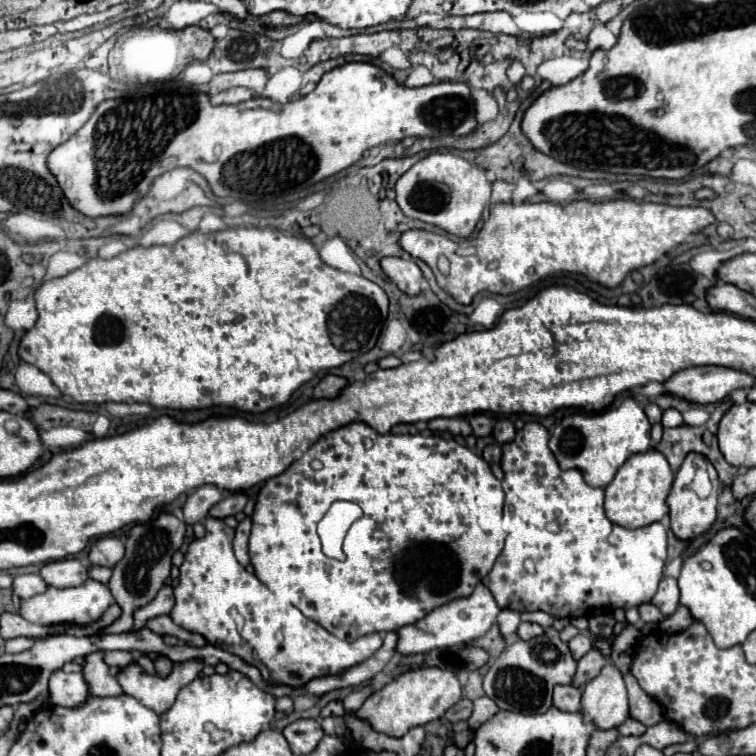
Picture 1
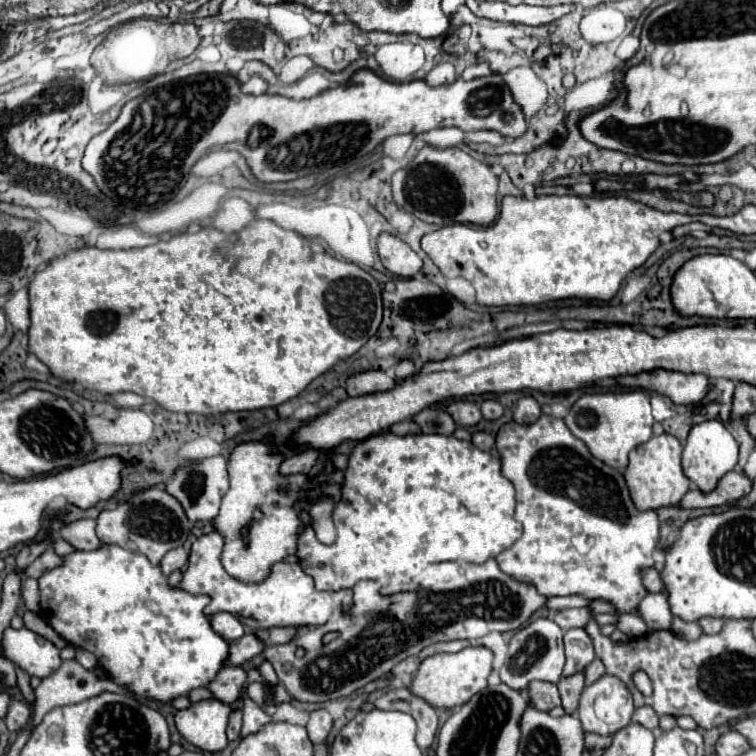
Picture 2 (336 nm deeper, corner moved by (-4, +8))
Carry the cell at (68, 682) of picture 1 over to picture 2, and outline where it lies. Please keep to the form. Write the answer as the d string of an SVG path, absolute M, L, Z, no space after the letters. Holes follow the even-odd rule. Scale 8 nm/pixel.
M8 628L4 632L2 652L16 666L26 670L30 676L38 678L48 678L62 664L60 650L52 642L28 628Z

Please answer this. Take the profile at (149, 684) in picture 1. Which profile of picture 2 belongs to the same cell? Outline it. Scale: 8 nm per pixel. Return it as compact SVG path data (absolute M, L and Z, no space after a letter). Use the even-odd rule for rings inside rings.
M246 632L242 638L228 644L228 656L224 660L224 666L240 666L244 660L260 654L262 650L264 646L260 644L260 640L252 632Z

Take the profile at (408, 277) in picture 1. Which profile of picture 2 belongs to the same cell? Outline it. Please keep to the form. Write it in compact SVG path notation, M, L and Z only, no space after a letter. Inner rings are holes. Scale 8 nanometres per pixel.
M386 232L378 236L378 256L384 268L400 278L412 278L422 268L422 258L398 236Z

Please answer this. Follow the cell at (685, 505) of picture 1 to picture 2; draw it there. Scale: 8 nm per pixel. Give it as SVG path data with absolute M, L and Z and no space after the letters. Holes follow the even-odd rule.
M708 420L708 422L702 422L702 424L696 424L690 434L688 434L688 442L684 446L684 454L682 454L682 470L686 474L686 478L690 482L694 482L698 486L700 492L708 494L716 488L718 480L734 470L738 462L738 444L736 440L732 438L732 434L728 432L728 428L718 422L718 420Z

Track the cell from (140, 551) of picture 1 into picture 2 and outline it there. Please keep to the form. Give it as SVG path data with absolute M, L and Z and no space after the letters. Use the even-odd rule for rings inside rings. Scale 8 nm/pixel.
M158 488L138 492L128 502L120 504L118 508L104 510L98 516L96 524L98 524L96 534L104 544L116 544L124 550L140 552L154 566L160 564L166 552L182 546L192 530L192 522L186 518L182 504L166 490L158 490Z

